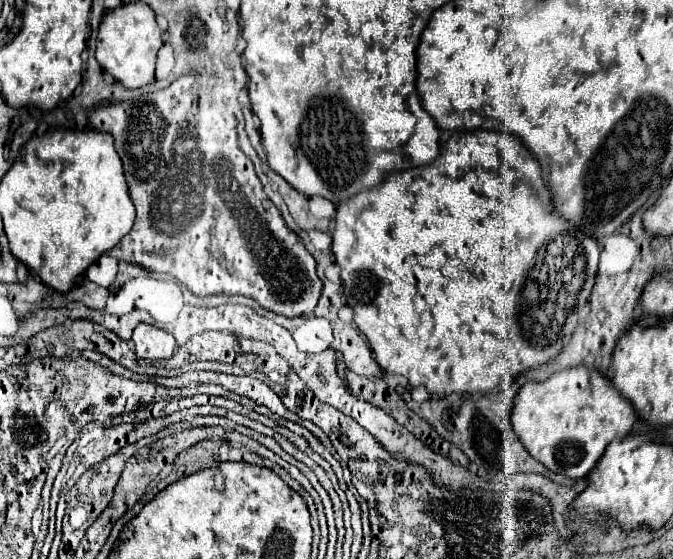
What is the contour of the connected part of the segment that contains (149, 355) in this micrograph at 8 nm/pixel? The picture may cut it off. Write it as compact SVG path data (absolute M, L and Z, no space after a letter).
M140 323L134 329L132 341L136 345L136 355L142 359L168 359L176 349L176 339L172 333L158 329L148 323Z

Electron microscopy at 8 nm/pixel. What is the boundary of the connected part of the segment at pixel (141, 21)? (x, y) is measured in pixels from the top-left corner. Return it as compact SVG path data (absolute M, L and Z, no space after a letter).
M140 1L120 5L104 15L98 29L98 45L96 59L98 63L124 87L136 89L144 87L154 79L154 63L156 53L162 47L162 31L156 25L154 11Z

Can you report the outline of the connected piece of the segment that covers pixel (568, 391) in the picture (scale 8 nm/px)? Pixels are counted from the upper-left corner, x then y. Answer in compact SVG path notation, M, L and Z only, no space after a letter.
M584 365L558 371L542 383L522 385L512 411L514 433L526 451L554 473L570 479L586 477L604 455L606 445L628 435L634 421L634 405L600 371Z

